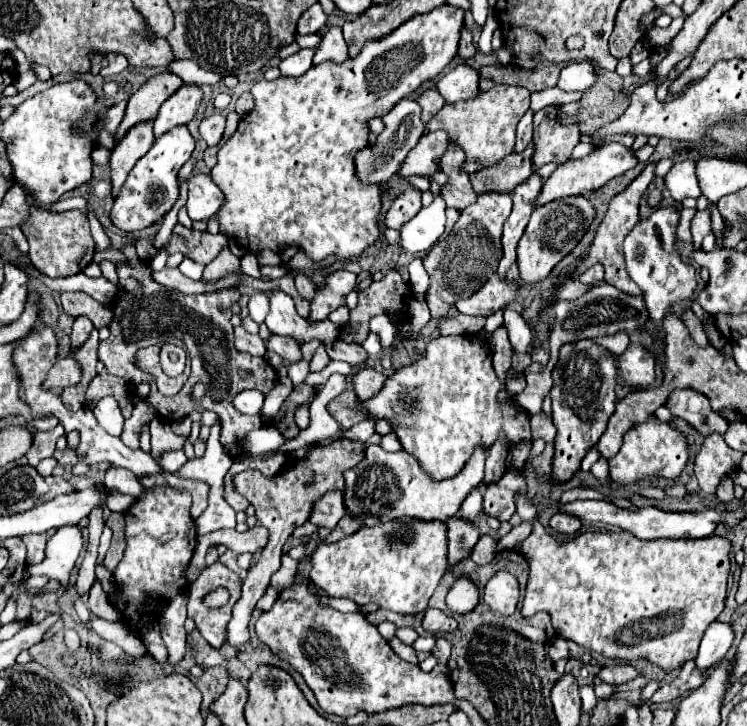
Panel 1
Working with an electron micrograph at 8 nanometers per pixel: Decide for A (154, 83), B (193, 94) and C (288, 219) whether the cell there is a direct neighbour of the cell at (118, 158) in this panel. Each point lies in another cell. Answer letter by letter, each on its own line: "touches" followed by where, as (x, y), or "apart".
A: touches (131, 128)
B: touches (152, 130)
C: apart

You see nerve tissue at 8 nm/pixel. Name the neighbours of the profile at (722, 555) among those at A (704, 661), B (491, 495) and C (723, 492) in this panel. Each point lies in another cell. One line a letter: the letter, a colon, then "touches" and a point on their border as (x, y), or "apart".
A: touches (702, 635)
B: touches (515, 498)
C: apart

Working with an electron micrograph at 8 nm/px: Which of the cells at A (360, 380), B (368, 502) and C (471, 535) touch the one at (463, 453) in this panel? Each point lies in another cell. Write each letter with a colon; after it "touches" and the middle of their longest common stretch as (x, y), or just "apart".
A: touches (377, 392)
B: touches (447, 478)
C: apart

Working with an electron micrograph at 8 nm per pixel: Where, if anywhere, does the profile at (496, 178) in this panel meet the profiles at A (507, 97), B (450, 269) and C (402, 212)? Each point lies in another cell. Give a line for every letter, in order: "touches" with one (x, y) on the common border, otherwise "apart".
A: touches (499, 160)
B: touches (494, 191)
C: apart

